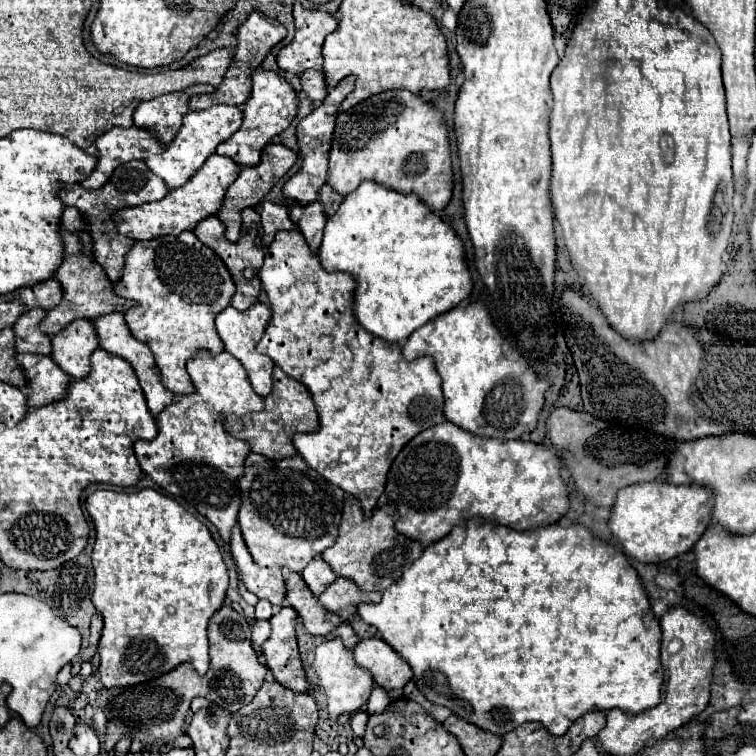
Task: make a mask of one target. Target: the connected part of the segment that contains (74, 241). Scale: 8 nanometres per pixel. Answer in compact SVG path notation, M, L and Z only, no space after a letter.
M65 207L61 231L63 231L63 243L65 243L65 259L63 259L61 267L57 269L55 277L59 283L63 283L63 301L61 301L61 305L53 307L39 325L41 331L47 335L57 335L75 319L93 321L101 315L115 313L115 311L127 311L135 305L133 301L127 301L127 299L121 299L119 295L115 295L113 283L109 281L105 269L97 263L95 255L91 253L93 239L91 239L91 231L87 227L87 221L75 207Z

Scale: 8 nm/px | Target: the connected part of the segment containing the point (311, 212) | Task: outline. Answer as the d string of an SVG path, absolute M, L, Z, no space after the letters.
M319 201L309 205L297 205L290 209L291 220L299 227L299 231L305 235L309 247L313 253L319 251L321 239L323 239L323 227L327 223L325 209Z

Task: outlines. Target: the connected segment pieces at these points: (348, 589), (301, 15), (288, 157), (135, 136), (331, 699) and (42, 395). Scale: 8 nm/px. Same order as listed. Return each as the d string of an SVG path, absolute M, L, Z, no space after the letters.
M339 577L335 583L331 583L319 597L321 605L337 613L347 623L351 623L351 627L357 631L359 637L375 637L377 629L363 623L363 619L357 615L357 605L367 601L379 601L379 599L381 593L365 593L345 577Z
M301 3L293 5L293 17L295 17L295 39L279 51L277 63L283 71L301 75L307 69L323 65L321 57L323 41L339 25L333 15L325 11L305 9Z
M269 143L263 149L259 165L249 167L249 169L247 167L241 169L241 175L229 187L229 191L225 195L225 203L223 203L221 211L217 213L217 217L227 225L227 239L229 241L237 243L237 239L239 239L239 233L241 233L241 211L247 209L247 207L255 207L257 203L261 203L263 197L273 189L273 185L295 165L295 161L297 161L297 153L295 151L291 151L289 147L285 147L281 143Z
M113 127L97 139L97 149L99 149L99 163L89 175L89 179L81 183L85 189L103 187L109 181L111 173L127 161L147 159L153 153L161 153L163 143L149 129Z
M329 637L315 649L315 669L319 675L319 683L327 695L327 715L329 719L337 719L341 713L355 713L363 703L369 701L371 689L375 685L373 675L359 667L353 659L353 651L343 645L341 639Z
M19 353L17 361L27 375L29 405L33 409L55 403L57 399L65 399L73 379L71 375L61 371L61 367L57 367L57 363L53 363L51 357L35 353Z

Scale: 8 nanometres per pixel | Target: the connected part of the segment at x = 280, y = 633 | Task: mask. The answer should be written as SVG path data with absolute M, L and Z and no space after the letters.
M289 605L281 607L271 619L271 637L263 645L263 655L273 677L293 691L309 691L309 681L303 671L301 655L297 649L297 611Z

